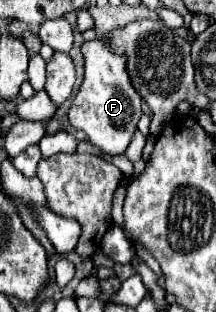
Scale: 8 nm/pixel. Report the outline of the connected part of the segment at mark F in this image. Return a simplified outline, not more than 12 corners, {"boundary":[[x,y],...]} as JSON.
{"boundary":[[84,41],[70,125],[122,155],[142,115],[124,53]]}

